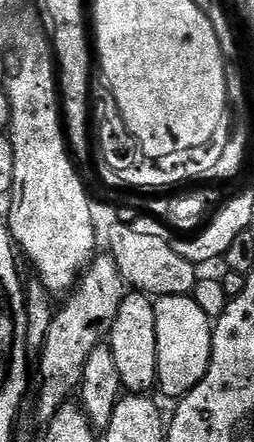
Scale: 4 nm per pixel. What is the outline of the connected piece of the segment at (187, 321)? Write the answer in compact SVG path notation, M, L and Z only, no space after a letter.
M168 295L154 301L156 311L156 351L158 352L157 388L163 389L173 399L186 396L204 375L210 366L212 318L204 315L190 295Z

